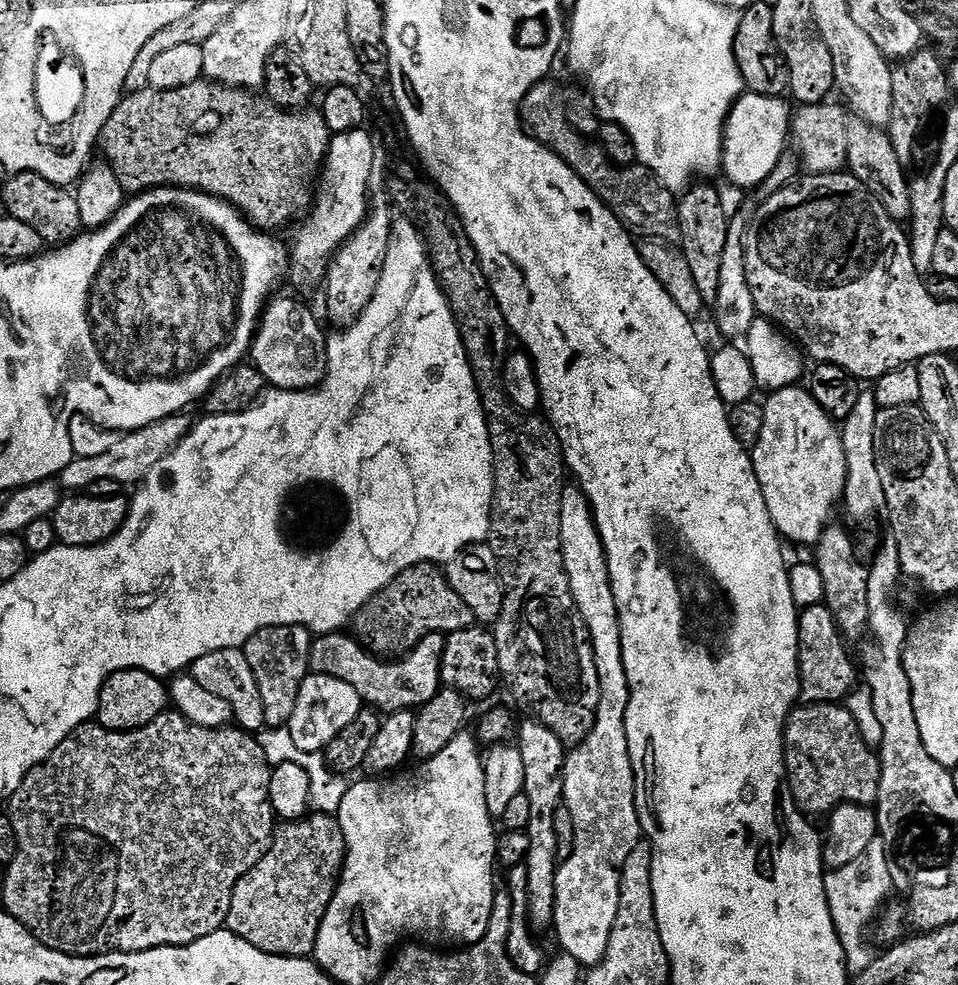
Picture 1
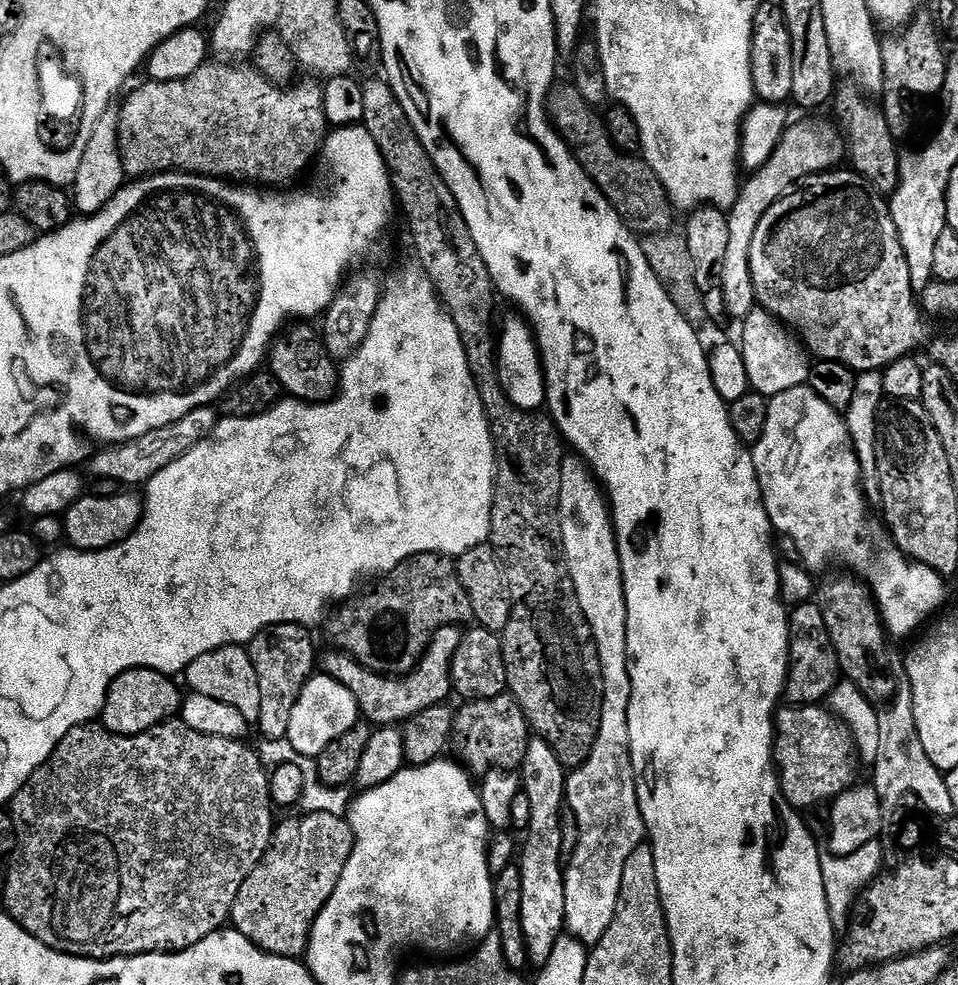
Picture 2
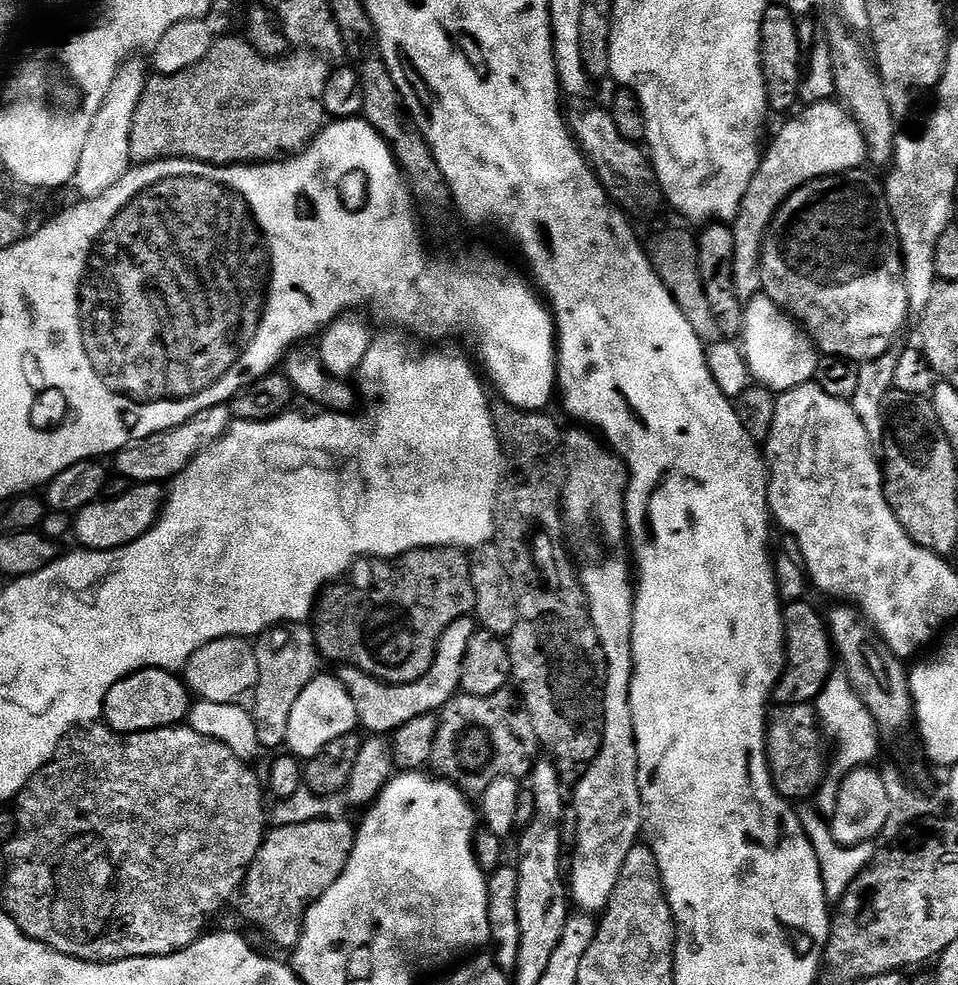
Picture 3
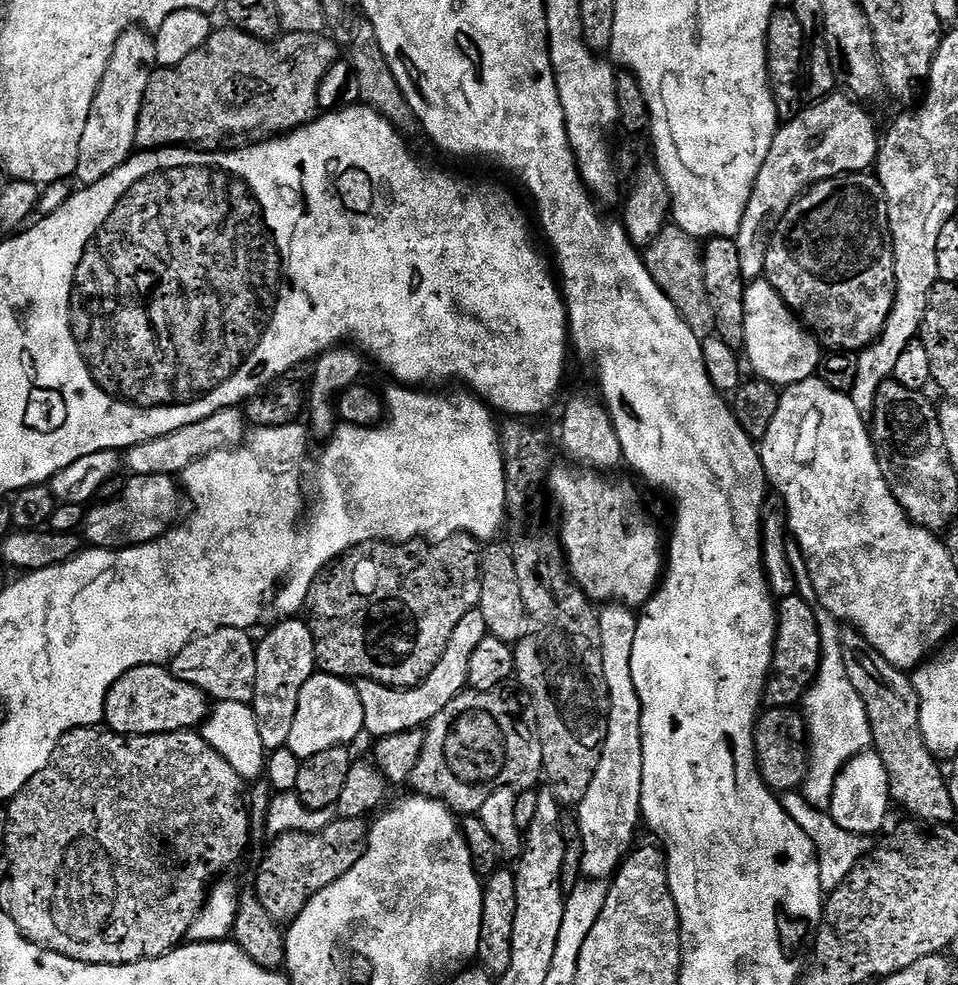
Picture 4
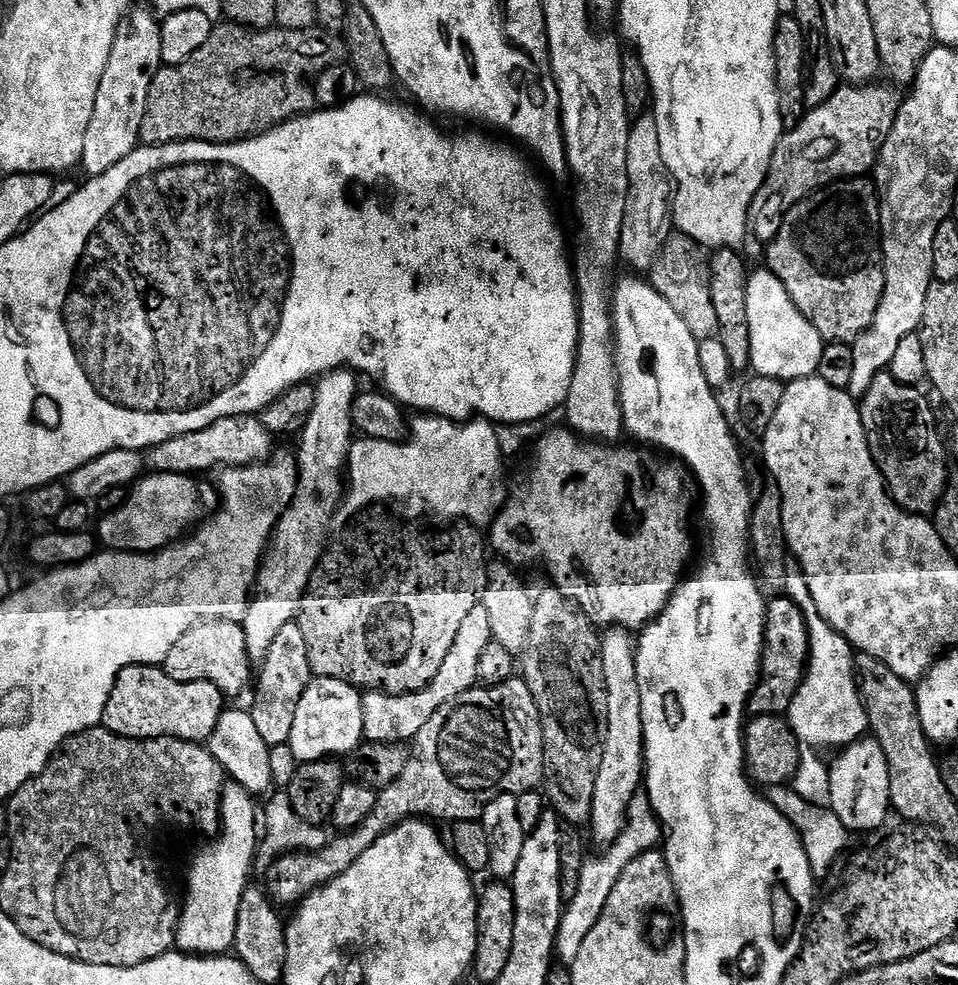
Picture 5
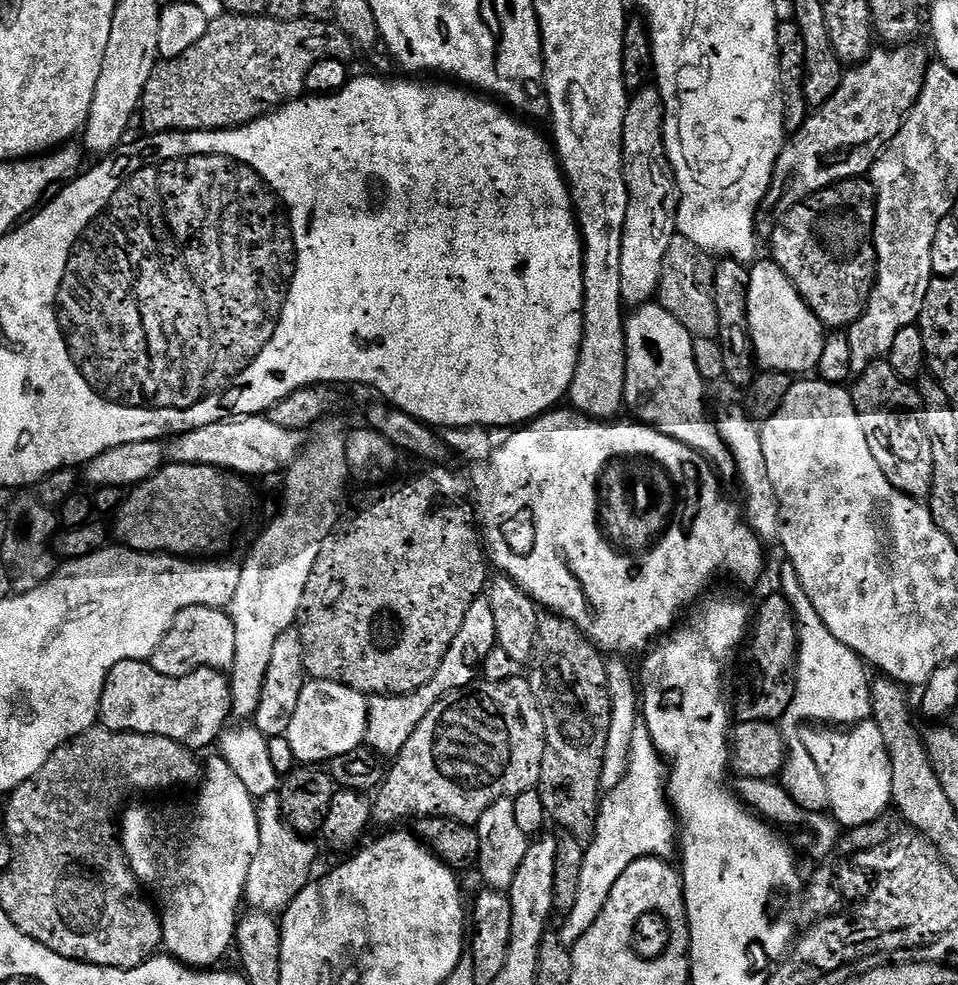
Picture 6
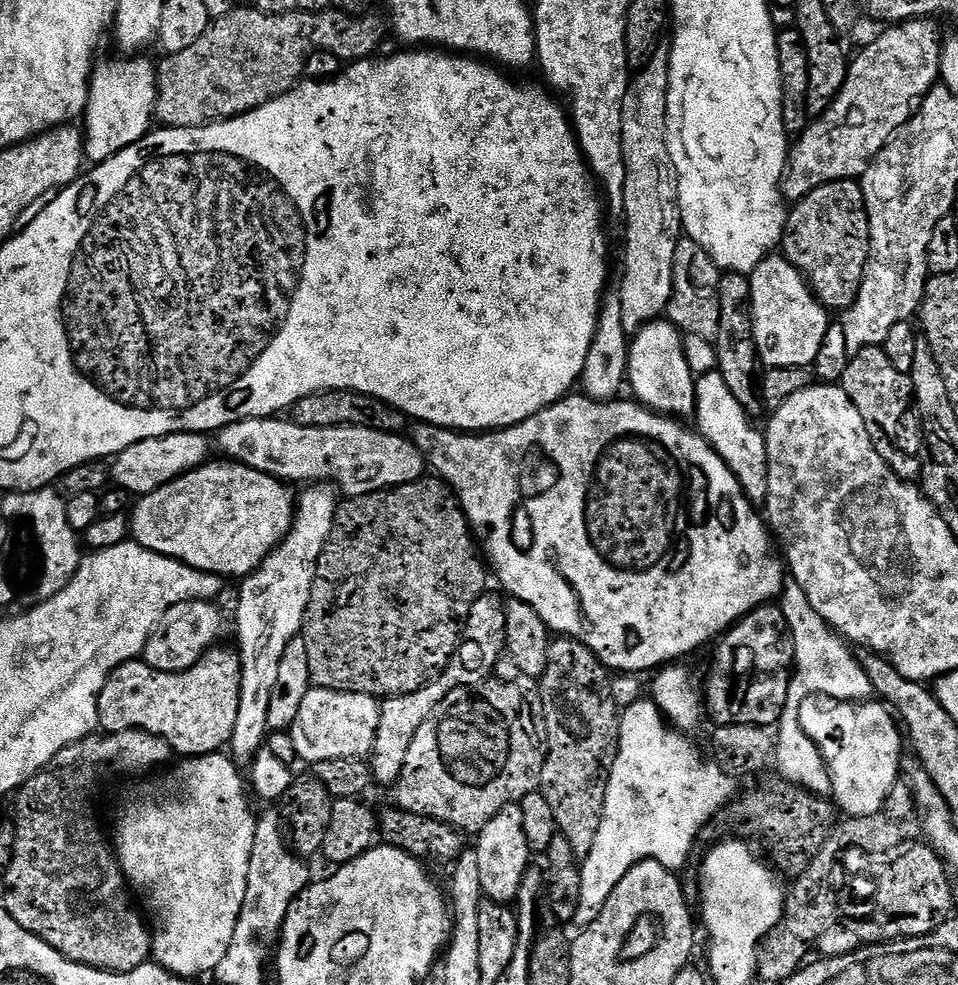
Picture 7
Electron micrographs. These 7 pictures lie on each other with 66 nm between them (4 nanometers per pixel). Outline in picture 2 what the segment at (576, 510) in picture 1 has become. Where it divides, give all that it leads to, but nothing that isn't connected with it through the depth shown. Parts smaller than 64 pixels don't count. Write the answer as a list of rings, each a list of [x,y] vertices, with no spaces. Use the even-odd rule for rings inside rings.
[[[575,454],[565,455],[562,466],[562,490],[558,494],[560,507],[560,529],[562,530],[561,548],[564,549],[564,561],[568,567],[570,578],[574,582],[574,590],[578,598],[578,606],[582,606],[582,614],[586,614],[586,622],[592,631],[592,637],[598,650],[598,658],[602,666],[602,682],[604,697],[602,698],[602,714],[598,726],[598,738],[580,767],[568,776],[566,804],[574,810],[574,818],[578,822],[578,842],[570,853],[564,870],[564,889],[566,890],[566,914],[564,927],[567,935],[580,940],[586,946],[597,944],[606,934],[610,922],[616,913],[620,887],[622,886],[622,870],[626,867],[626,858],[634,854],[634,850],[645,839],[644,819],[640,813],[640,803],[636,793],[636,775],[632,769],[630,754],[630,726],[628,711],[630,710],[630,670],[628,669],[628,647],[626,646],[626,594],[624,579],[620,569],[620,555],[616,531],[612,525],[612,510],[608,507],[608,497],[588,464]]]

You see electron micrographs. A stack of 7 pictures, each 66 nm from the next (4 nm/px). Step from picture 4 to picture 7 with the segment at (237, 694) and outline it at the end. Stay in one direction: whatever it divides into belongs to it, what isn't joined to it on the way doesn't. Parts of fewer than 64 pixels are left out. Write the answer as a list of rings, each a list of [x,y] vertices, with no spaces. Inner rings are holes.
[[[187,600],[170,606],[150,634],[142,653],[143,663],[163,672],[190,670],[217,643],[224,620],[212,600]]]

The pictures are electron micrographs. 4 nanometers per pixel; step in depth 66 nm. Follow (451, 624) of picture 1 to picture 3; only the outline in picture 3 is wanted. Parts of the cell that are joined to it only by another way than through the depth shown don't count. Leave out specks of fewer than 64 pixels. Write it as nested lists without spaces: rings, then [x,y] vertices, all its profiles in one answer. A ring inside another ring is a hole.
[[[415,548],[413,552],[407,552],[401,556],[391,558],[365,558],[356,561],[352,565],[346,578],[333,583],[320,593],[314,609],[314,631],[316,634],[316,650],[325,661],[333,660],[336,666],[347,666],[357,668],[374,678],[384,680],[387,684],[409,684],[418,682],[436,657],[436,647],[450,622],[458,618],[469,615],[475,609],[476,599],[474,598],[474,586],[472,585],[472,575],[470,574],[470,560],[461,549],[458,548]]]

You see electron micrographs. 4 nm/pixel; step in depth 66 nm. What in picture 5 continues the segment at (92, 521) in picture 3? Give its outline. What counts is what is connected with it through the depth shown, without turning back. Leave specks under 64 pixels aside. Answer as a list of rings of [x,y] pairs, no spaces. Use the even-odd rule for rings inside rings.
[[[169,472],[141,475],[131,485],[127,502],[99,517],[99,543],[113,552],[138,553],[158,552],[169,544],[177,543],[201,519],[200,488],[192,480],[195,479],[189,474]]]

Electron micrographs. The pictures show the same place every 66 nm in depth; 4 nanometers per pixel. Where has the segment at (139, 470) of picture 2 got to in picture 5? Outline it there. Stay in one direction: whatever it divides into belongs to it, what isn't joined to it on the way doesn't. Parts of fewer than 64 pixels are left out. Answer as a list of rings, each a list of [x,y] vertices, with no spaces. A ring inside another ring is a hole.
[[[231,416],[230,418],[222,418],[218,422],[214,422],[210,426],[206,426],[202,430],[194,430],[193,432],[187,432],[186,434],[182,434],[181,436],[175,436],[174,438],[170,438],[166,442],[162,442],[161,444],[157,444],[155,448],[147,449],[146,452],[146,464],[152,472],[169,472],[170,474],[197,474],[196,472],[208,472],[211,468],[216,468],[215,470],[223,469],[225,466],[229,468],[243,468],[249,464],[258,464],[264,461],[267,461],[269,457],[271,457],[274,451],[274,437],[271,432],[268,432],[262,426],[262,422],[255,416]]]

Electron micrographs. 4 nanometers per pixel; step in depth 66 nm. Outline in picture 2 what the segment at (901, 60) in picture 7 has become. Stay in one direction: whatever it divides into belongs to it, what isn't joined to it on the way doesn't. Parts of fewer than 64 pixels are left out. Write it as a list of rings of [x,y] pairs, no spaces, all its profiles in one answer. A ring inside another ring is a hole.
[[[831,119],[800,120],[789,123],[785,128],[774,154],[768,161],[755,169],[752,176],[743,181],[742,187],[736,194],[736,201],[727,209],[730,222],[730,242],[726,246],[726,266],[722,266],[720,285],[724,295],[724,310],[736,322],[743,322],[752,309],[757,307],[754,294],[754,278],[750,274],[750,246],[754,242],[754,230],[758,230],[758,222],[762,222],[762,214],[774,206],[794,186],[807,181],[810,176],[819,176],[837,167],[836,164],[846,156],[846,140],[841,129]]]

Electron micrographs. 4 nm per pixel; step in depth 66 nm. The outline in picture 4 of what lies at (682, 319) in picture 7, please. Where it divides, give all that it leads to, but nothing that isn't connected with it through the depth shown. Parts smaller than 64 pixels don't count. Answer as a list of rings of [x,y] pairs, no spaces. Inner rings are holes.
[[[665,226],[654,243],[643,249],[644,264],[650,270],[650,278],[658,282],[662,294],[674,302],[678,314],[694,330],[700,341],[705,341],[716,331],[714,310],[710,298],[706,298],[706,278],[702,274],[702,244],[697,237],[686,234],[686,230],[675,226]]]

